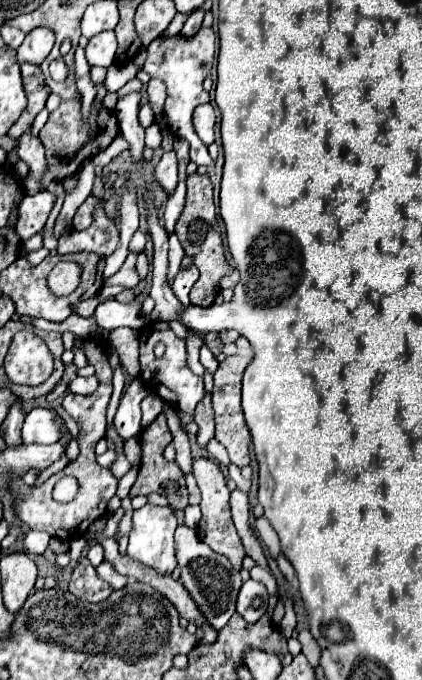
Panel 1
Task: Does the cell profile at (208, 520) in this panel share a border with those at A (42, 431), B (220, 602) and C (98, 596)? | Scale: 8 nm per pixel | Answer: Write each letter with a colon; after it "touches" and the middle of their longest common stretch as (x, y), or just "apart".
A: apart
B: touches (216, 552)
C: apart

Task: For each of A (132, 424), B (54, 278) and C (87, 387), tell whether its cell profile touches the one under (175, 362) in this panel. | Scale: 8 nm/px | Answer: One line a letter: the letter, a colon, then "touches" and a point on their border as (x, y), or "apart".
A: touches (144, 384)
B: apart
C: apart

